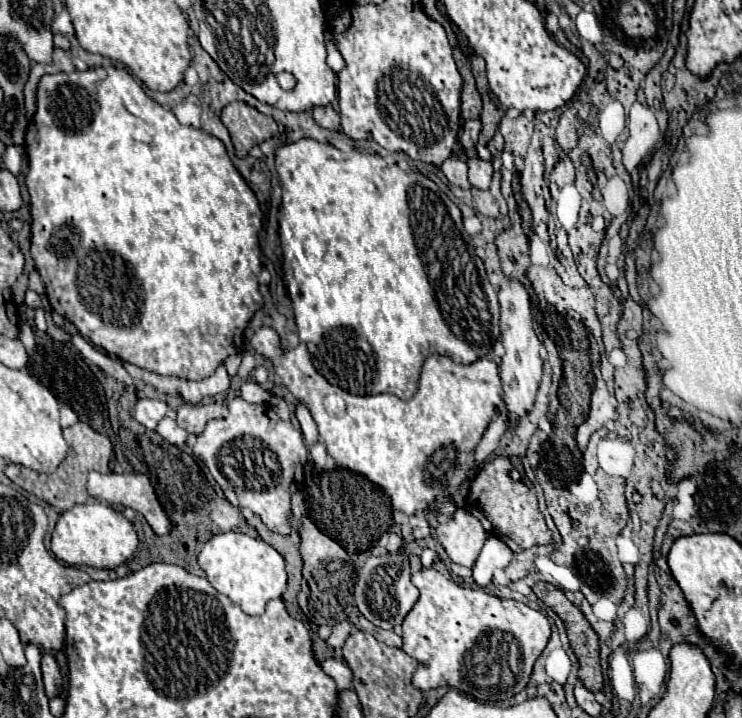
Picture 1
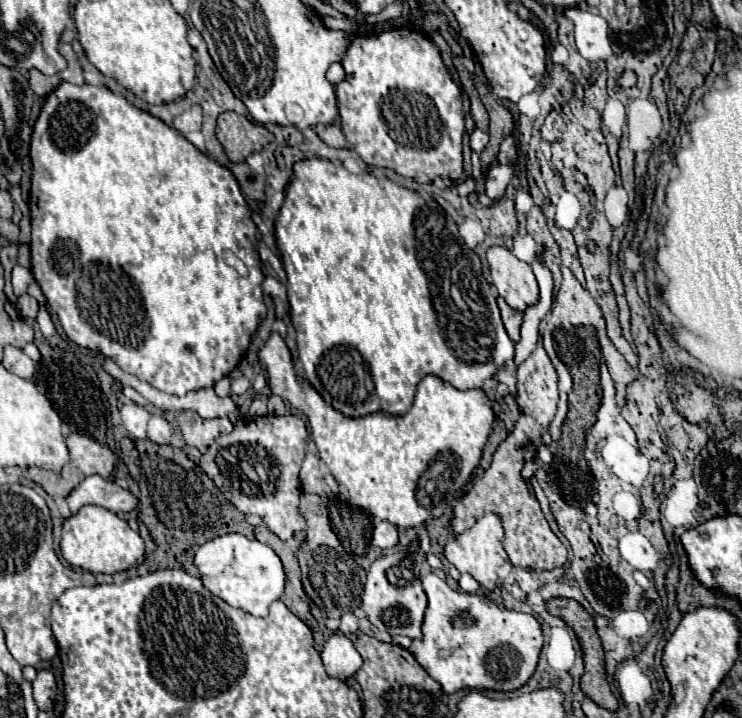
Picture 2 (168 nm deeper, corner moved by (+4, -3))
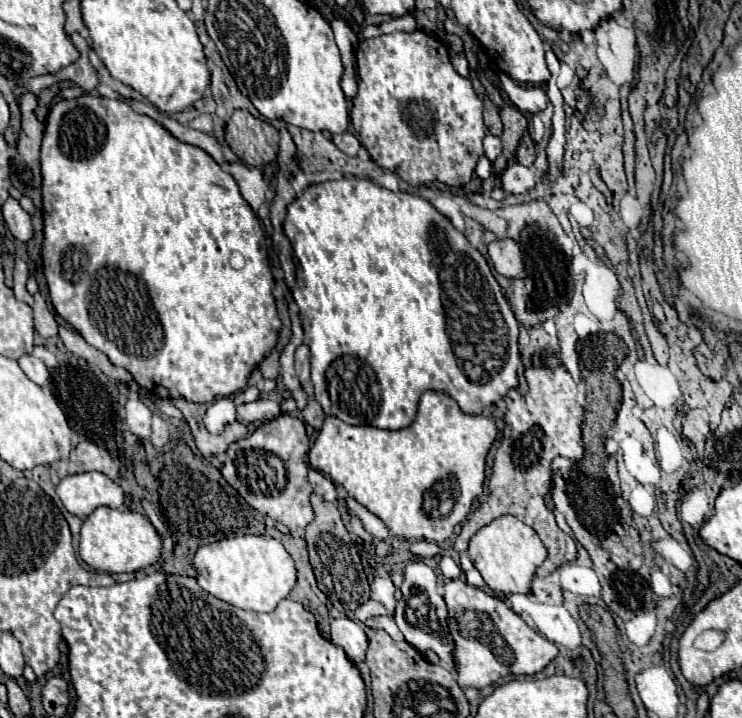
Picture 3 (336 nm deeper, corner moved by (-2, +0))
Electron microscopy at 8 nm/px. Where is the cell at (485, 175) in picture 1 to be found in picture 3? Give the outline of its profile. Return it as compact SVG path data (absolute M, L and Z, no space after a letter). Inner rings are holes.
M514 162L508 164L506 170L500 174L500 182L506 194L524 194L540 182L540 176L534 170Z

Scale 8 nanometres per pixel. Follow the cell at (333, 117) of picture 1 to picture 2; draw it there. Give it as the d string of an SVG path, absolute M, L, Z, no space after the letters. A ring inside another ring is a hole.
M316 125L316 133L318 133L318 137L320 137L326 145L330 145L330 147L334 147L334 149L344 149L344 147L348 147L348 141L346 141L342 129L336 127L336 125Z

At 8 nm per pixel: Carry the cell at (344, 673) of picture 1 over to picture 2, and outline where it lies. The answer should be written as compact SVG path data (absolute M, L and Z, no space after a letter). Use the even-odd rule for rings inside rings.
M340 631L326 637L322 649L322 661L328 675L338 679L348 679L362 667L362 657L354 647L354 641L342 635Z

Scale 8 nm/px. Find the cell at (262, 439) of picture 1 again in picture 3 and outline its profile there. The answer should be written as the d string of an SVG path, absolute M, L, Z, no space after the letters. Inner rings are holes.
M282 414L266 422L264 432L256 430L250 436L232 442L226 450L226 462L220 472L254 510L278 520L292 534L300 534L314 520L314 512L308 502L312 494L312 486L308 484L308 450L310 442L304 422Z

